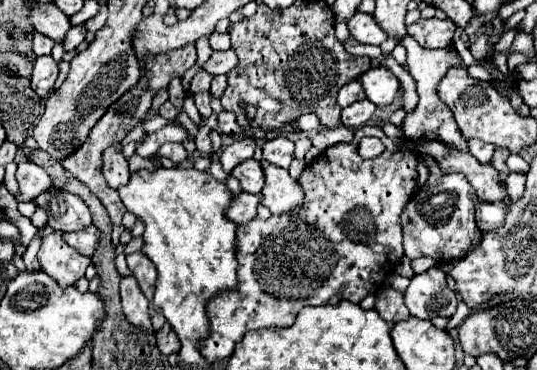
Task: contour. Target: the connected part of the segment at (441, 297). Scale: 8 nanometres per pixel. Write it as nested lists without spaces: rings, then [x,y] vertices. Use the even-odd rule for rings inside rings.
[[[439,267],[413,275],[403,295],[411,315],[419,319],[451,317],[457,307],[457,297],[449,289],[445,273]]]

